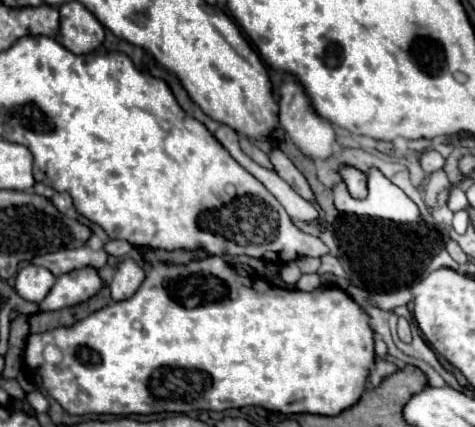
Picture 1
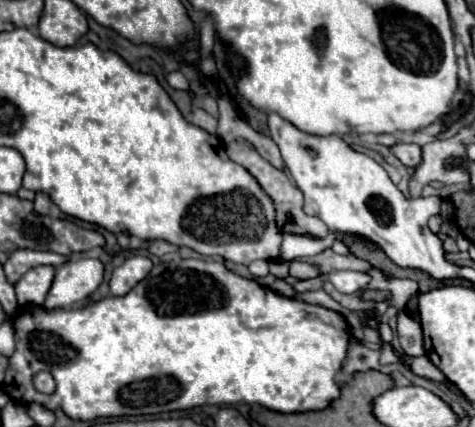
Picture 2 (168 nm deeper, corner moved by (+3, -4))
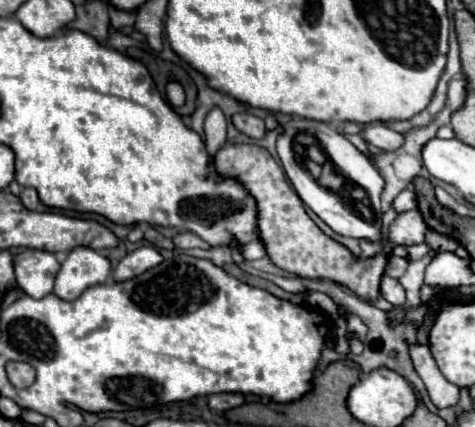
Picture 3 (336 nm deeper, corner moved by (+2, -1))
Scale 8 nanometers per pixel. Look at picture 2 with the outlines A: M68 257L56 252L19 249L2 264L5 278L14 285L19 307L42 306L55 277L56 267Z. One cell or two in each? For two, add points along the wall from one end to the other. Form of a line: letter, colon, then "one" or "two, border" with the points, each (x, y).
A: two, border (55, 267), (48, 264), (35, 265), (14, 285)

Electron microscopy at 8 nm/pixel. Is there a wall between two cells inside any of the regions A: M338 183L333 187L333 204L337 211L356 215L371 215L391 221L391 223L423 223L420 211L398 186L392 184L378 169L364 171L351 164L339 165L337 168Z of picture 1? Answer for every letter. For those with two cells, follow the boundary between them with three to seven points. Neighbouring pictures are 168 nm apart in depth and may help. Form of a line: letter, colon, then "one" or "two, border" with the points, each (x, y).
A: two, border (366, 171), (367, 194), (361, 199), (353, 196), (344, 187), (342, 182), (338, 181)

